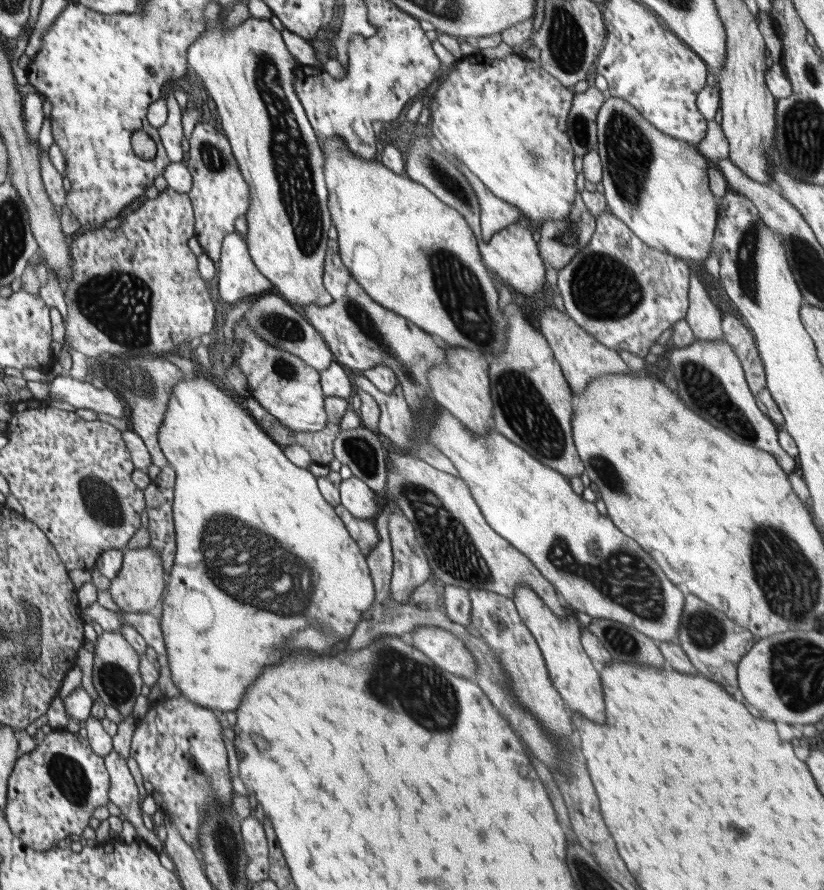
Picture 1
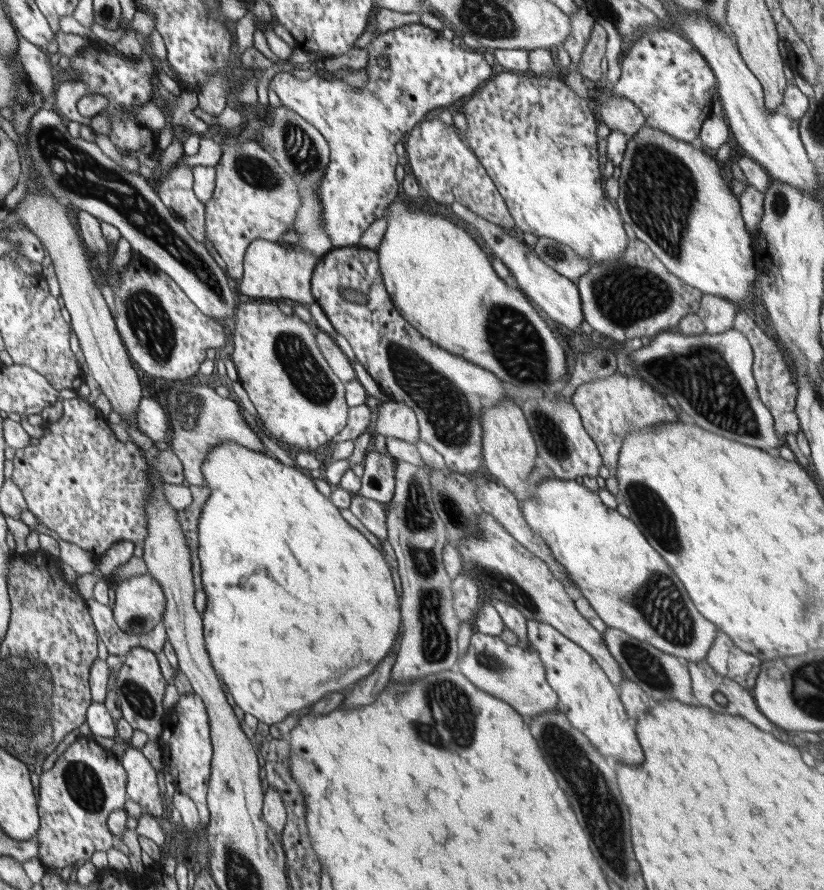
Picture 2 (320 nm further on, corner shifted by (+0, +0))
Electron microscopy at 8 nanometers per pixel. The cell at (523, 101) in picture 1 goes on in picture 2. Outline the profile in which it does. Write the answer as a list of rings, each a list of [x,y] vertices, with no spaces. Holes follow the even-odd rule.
[[[499,69],[495,72],[492,79],[488,80],[483,86],[470,97],[470,100],[463,106],[463,113],[468,121],[468,128],[465,132],[464,142],[472,150],[474,156],[478,158],[480,164],[486,169],[492,182],[496,185],[499,193],[504,197],[509,213],[515,220],[515,226],[518,226],[524,233],[530,232],[537,237],[546,237],[560,244],[569,246],[580,258],[593,260],[596,264],[599,262],[618,261],[622,258],[623,252],[627,250],[629,232],[626,224],[620,216],[619,210],[611,201],[605,190],[602,189],[604,176],[600,173],[600,164],[598,163],[598,140],[596,137],[597,120],[588,106],[588,102],[580,98],[572,89],[566,85],[563,77],[538,77],[532,74],[518,74]]]

